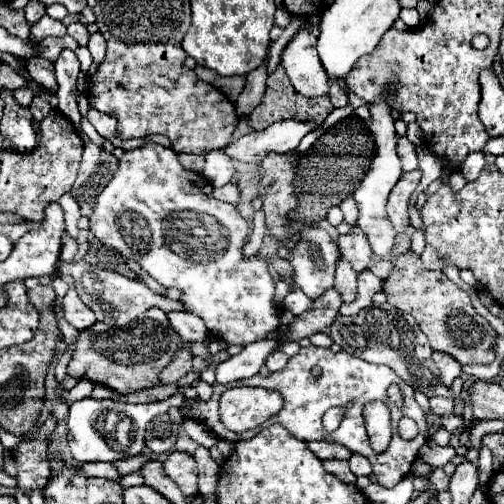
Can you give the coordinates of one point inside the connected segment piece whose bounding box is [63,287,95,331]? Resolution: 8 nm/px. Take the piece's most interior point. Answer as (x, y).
(76, 313)

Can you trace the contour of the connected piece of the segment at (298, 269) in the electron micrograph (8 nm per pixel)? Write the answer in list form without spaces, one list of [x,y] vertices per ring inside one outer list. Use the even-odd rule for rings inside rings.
[[[303,229],[301,241],[293,247],[289,263],[295,269],[295,285],[311,299],[333,287],[339,247],[323,229]]]

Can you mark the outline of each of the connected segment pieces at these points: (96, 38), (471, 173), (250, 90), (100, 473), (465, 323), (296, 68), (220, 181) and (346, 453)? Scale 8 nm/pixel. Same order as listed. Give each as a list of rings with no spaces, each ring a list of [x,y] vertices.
[[[99,33],[91,35],[91,39],[89,39],[89,51],[93,55],[93,63],[95,65],[99,65],[105,59],[105,39]]]
[[[481,151],[469,153],[469,157],[465,159],[465,165],[461,167],[461,173],[463,173],[463,177],[465,177],[467,181],[473,181],[475,177],[479,177],[483,165],[485,165],[485,155],[483,155]]]
[[[265,65],[257,67],[255,71],[251,71],[247,75],[247,85],[245,89],[241,91],[241,95],[237,97],[235,101],[235,111],[237,111],[237,117],[245,119],[251,115],[251,111],[259,105],[261,97],[263,97],[263,91],[265,91],[265,81],[267,81],[267,71],[265,71]]]
[[[86,462],[82,466],[77,467],[75,471],[79,471],[85,477],[107,477],[107,479],[119,481],[117,469],[108,462]]]
[[[411,253],[399,255],[391,275],[383,281],[383,291],[389,305],[415,317],[435,351],[457,357],[461,365],[487,365],[495,361],[497,335],[493,327],[475,311],[469,295],[463,289],[459,289],[443,273],[423,269],[419,257]]]
[[[309,23],[301,25],[301,29],[283,49],[281,63],[297,93],[305,97],[317,97],[329,91],[329,77],[325,77],[325,69],[315,49],[317,37],[309,29]]]
[[[211,151],[205,155],[205,171],[203,175],[213,187],[227,185],[235,175],[235,163],[225,157],[221,151]]]
[[[311,441],[307,447],[319,457],[319,459],[349,459],[351,451],[341,447],[339,443],[329,443],[329,441]]]

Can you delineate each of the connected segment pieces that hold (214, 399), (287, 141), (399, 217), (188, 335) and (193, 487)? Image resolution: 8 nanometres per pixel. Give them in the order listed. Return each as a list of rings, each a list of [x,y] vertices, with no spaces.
[[[213,383],[213,395],[209,401],[201,401],[201,399],[195,399],[195,401],[187,401],[183,407],[179,407],[179,413],[183,417],[193,417],[195,421],[201,421],[205,423],[205,427],[209,431],[213,431],[217,437],[221,439],[229,439],[229,441],[241,441],[241,439],[249,439],[253,435],[257,435],[263,427],[257,427],[253,431],[247,431],[247,433],[233,433],[229,431],[227,427],[223,427],[223,423],[219,421],[219,413],[217,413],[217,403],[219,403],[219,397],[221,393],[227,389],[227,385],[219,385],[219,383]]]
[[[281,121],[269,125],[265,131],[253,131],[249,135],[243,135],[235,143],[223,147],[223,153],[227,153],[231,159],[237,161],[259,163],[269,151],[277,151],[277,153],[295,151],[303,135],[307,135],[311,129],[315,129],[313,123]]]
[[[415,169],[411,173],[403,173],[397,185],[393,187],[386,204],[387,216],[396,231],[405,231],[409,225],[407,215],[407,199],[413,193],[421,179],[421,171]]]
[[[169,311],[167,313],[171,329],[183,339],[183,341],[205,341],[209,337],[209,331],[201,317],[189,313],[189,311]]]
[[[175,451],[165,461],[165,473],[179,485],[185,497],[197,495],[197,465],[189,453]]]

